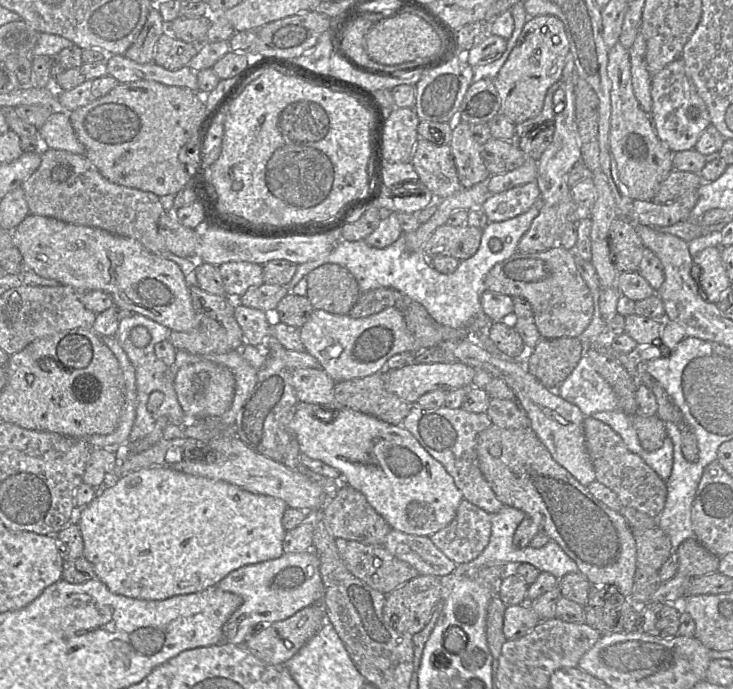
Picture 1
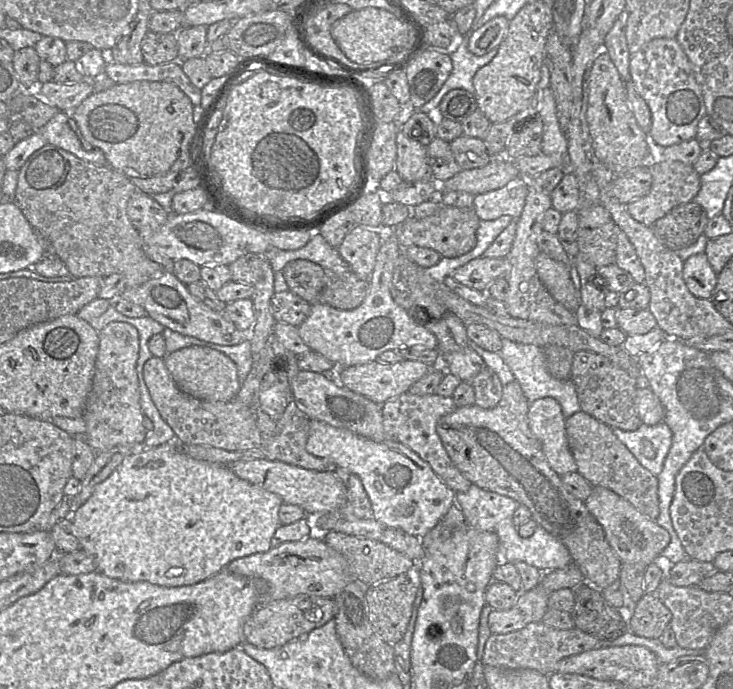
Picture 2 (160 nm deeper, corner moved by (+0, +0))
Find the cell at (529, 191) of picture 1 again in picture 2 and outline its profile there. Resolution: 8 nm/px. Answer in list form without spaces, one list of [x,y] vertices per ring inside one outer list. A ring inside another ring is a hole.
[[[514,178],[502,188],[474,196],[473,208],[480,220],[495,220],[501,216],[518,219],[528,193],[528,180]]]

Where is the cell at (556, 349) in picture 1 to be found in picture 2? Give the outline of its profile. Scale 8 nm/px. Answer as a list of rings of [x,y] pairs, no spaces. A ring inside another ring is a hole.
[[[514,379],[504,386],[502,398],[494,408],[484,409],[476,404],[458,407],[439,419],[436,430],[451,461],[466,479],[481,489],[509,497],[526,506],[536,523],[568,549],[572,562],[582,571],[587,581],[585,583],[602,590],[619,580],[622,562],[610,547],[603,528],[588,511],[585,502],[569,493],[561,476],[550,467],[540,442],[529,429],[529,406],[520,384]]]

